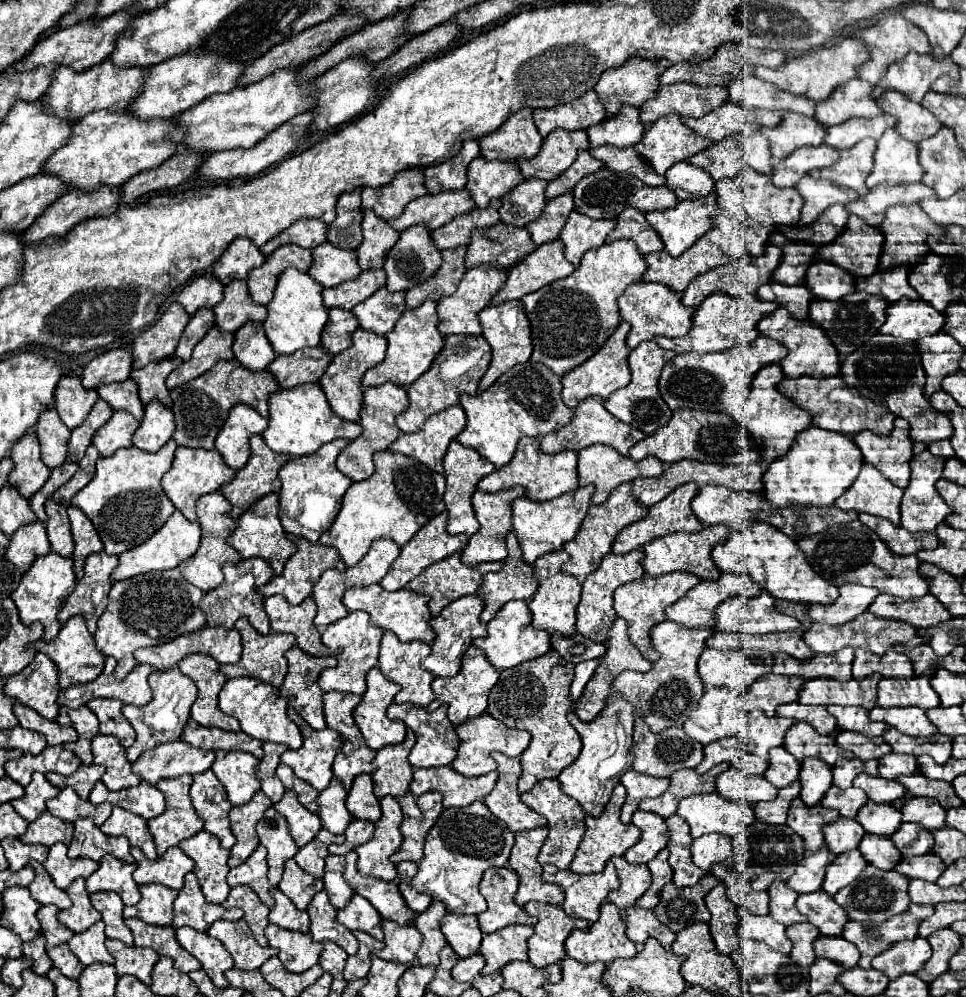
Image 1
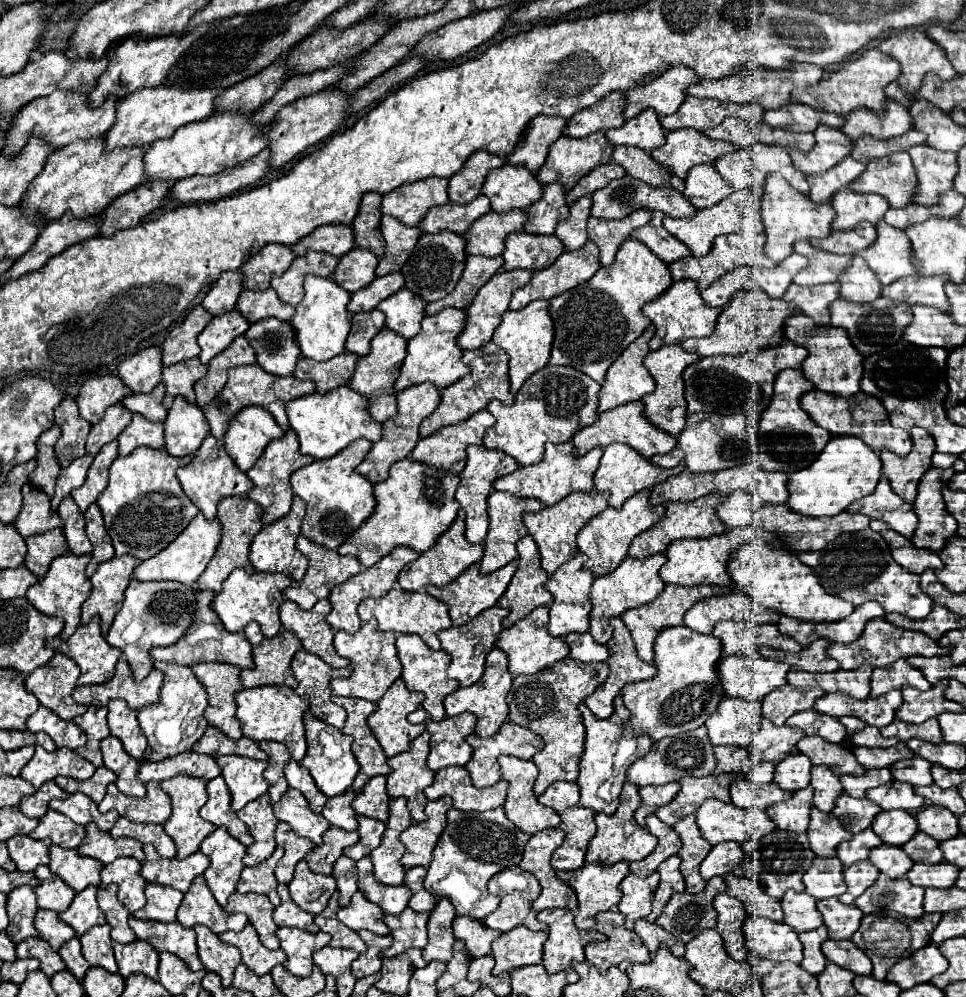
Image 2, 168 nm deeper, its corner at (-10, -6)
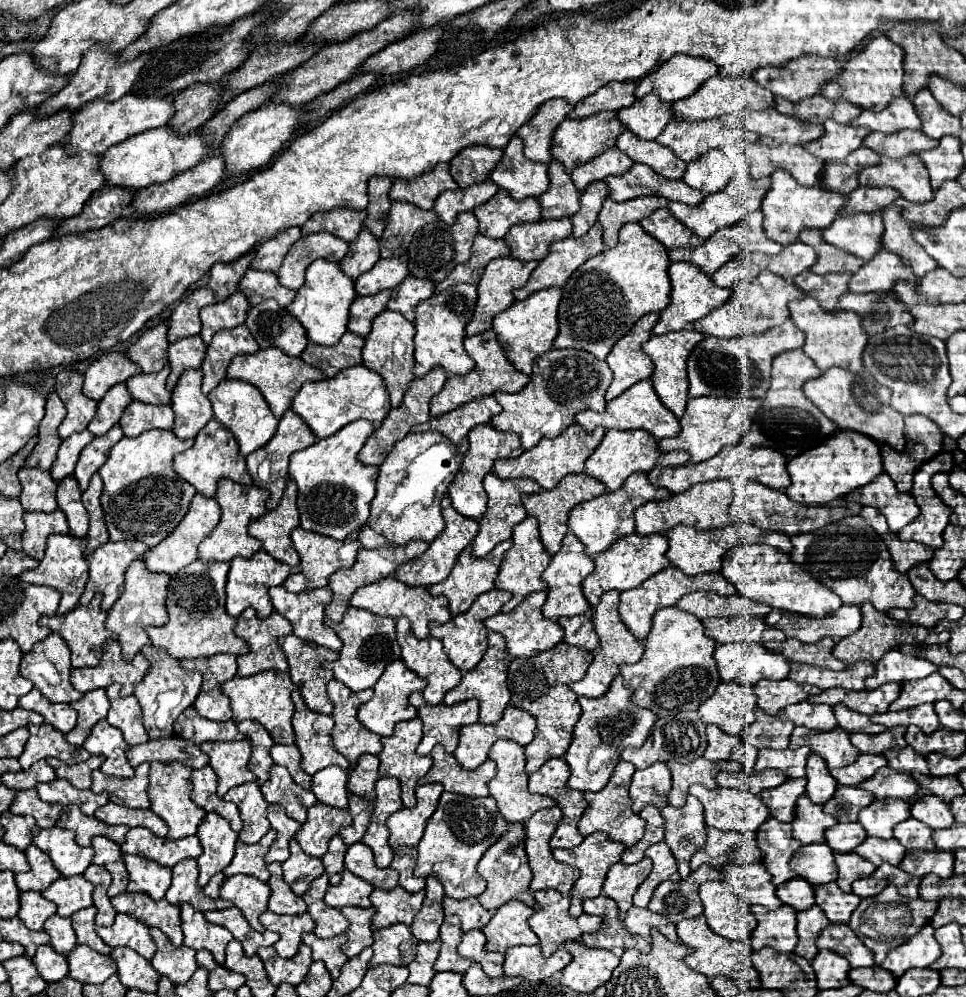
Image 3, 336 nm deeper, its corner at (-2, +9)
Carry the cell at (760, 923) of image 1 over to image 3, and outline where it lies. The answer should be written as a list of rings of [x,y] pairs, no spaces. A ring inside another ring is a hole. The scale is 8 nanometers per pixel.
[[[752,905],[750,911],[754,913],[758,925],[752,935],[752,947],[754,951],[762,947],[772,947],[778,953],[792,953],[798,935],[796,935],[796,911],[788,905],[778,907],[776,911],[770,911],[760,905]]]

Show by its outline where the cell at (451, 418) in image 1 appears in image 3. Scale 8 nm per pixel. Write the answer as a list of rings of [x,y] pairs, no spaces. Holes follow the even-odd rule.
[[[492,395],[474,399],[450,413],[444,413],[442,417],[434,417],[422,425],[414,425],[412,433],[424,433],[424,431],[438,431],[446,435],[458,453],[468,451],[468,431],[476,425],[488,423],[494,415],[500,413],[500,405]]]

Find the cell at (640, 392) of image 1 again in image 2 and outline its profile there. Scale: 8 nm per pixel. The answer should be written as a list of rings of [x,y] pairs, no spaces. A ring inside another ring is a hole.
[[[680,344],[674,346],[662,346],[656,352],[650,352],[644,360],[644,366],[648,368],[648,372],[654,376],[656,380],[656,390],[648,396],[642,398],[644,402],[644,414],[646,418],[658,426],[660,430],[678,436],[682,432],[682,428],[686,426],[686,398],[684,398],[684,380],[682,380],[682,372],[686,370],[686,366],[690,366],[692,362],[696,362],[698,356],[686,352],[684,348],[680,348]]]

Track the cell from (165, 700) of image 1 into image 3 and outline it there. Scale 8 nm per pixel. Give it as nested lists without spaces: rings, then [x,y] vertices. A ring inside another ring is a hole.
[[[156,649],[152,655],[148,655],[148,659],[150,659],[150,669],[144,681],[134,687],[134,695],[138,697],[138,703],[142,707],[142,723],[144,723],[144,729],[148,731],[148,737],[168,739],[172,737],[172,731],[174,731],[172,725],[178,719],[178,715],[186,707],[190,707],[190,703],[196,701],[200,693],[200,685],[202,685],[202,675],[200,671],[182,669],[180,661],[170,657],[162,649]]]

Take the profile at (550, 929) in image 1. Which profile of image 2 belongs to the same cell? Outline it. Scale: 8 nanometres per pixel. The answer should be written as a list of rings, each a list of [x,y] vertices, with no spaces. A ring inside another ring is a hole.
[[[550,908],[538,912],[538,920],[548,924],[548,940],[544,942],[544,968],[554,974],[570,968],[570,964],[584,962],[584,948],[592,942],[606,940],[596,930],[578,930],[574,916],[566,908]]]

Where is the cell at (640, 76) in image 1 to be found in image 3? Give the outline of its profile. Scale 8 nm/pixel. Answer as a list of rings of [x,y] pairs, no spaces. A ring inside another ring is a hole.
[[[676,55],[670,61],[662,63],[656,71],[644,75],[638,81],[634,95],[640,99],[648,93],[656,93],[662,101],[674,103],[692,95],[702,81],[716,73],[718,67],[708,59]]]

